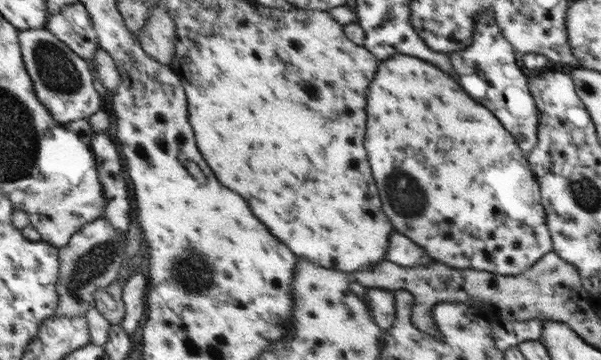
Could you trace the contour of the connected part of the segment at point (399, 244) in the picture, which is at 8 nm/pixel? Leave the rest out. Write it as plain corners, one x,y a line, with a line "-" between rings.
394,230
391,234
391,246
388,248
387,259
398,266
413,268
424,266
435,261
425,252
425,249
415,244
408,236

